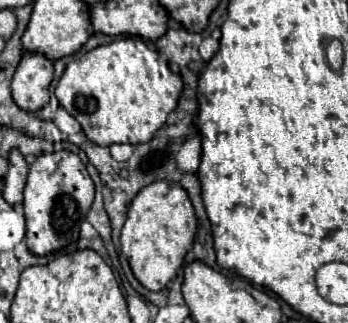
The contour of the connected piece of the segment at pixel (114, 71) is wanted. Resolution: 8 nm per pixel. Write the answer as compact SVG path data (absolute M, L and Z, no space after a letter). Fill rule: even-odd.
M126 36L112 40L110 44L98 46L86 52L82 58L72 60L62 78L56 84L56 98L60 106L74 116L90 142L98 146L110 144L142 144L148 142L158 128L164 126L168 114L176 108L182 94L182 80L168 68L168 62L156 50L150 50L142 38Z

